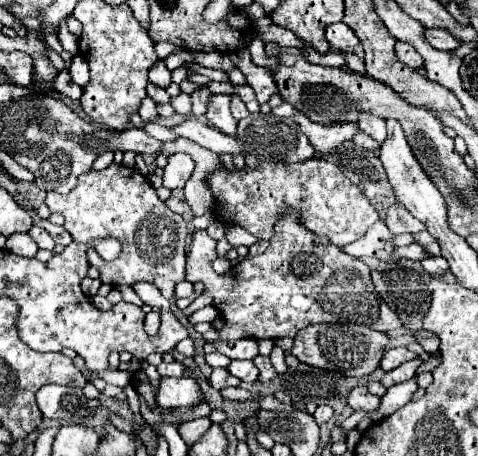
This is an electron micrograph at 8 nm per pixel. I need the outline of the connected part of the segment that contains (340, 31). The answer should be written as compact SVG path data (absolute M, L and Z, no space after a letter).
M337 22L337 24L327 26L325 38L337 50L351 50L351 48L355 48L359 44L355 32L347 24L343 24L343 22Z

